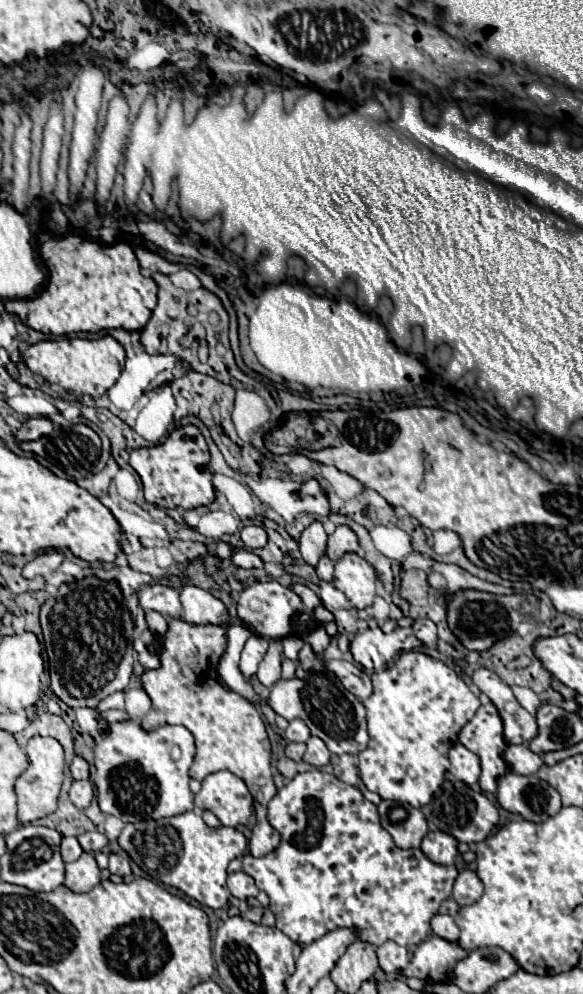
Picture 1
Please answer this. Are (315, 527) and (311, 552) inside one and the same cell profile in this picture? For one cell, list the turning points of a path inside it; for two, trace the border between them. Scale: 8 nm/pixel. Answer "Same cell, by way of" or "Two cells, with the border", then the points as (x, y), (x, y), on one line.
Same cell, by way of (318, 550)

